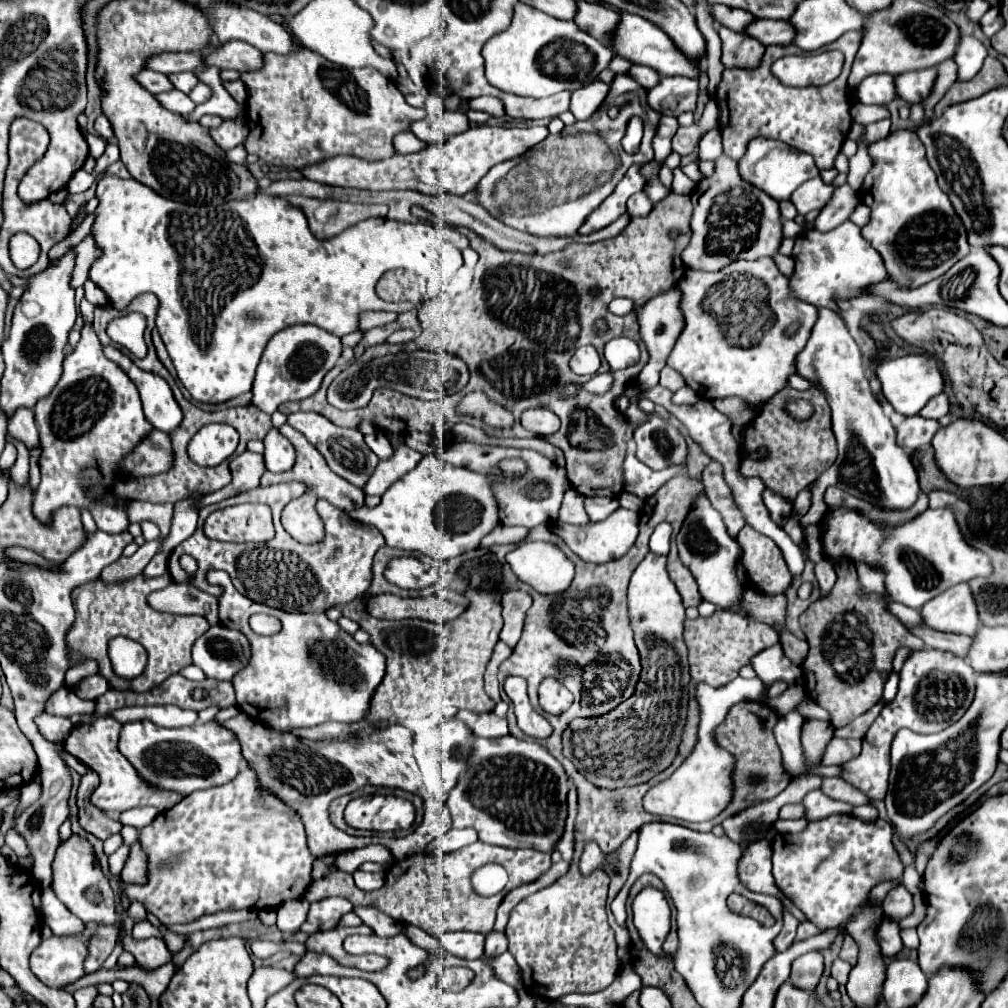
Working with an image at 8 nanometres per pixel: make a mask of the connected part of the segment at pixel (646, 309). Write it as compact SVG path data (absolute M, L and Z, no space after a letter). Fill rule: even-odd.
M674 287L666 293L660 293L658 297L650 299L650 303L646 303L644 307L638 309L638 323L640 323L640 335L642 335L642 341L646 343L648 347L648 353L650 353L650 361L648 365L642 369L640 377L638 377L638 387L640 389L652 389L654 385L658 385L658 379L660 379L660 371L662 367L666 365L666 359L670 355L670 349L674 347L674 341L678 339L678 333L682 331L682 313L678 309L680 305L680 289Z

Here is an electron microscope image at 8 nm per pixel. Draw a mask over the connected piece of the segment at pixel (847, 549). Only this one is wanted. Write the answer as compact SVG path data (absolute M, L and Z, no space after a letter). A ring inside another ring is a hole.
M828 509L820 525L824 527L824 557L836 563L844 559L864 559L872 567L882 567L886 571L886 593L890 599L912 609L920 609L956 583L988 577L992 573L990 557L968 545L950 509L928 509L896 529L872 525L870 519L854 509Z

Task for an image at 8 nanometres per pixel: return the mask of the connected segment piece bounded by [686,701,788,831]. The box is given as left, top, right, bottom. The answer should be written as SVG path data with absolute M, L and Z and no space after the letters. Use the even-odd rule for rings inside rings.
M738 703L730 709L726 721L716 729L716 737L718 737L718 743L728 749L730 753L736 755L738 759L738 785L742 787L742 793L738 795L738 803L732 803L732 811L724 811L722 813L722 819L714 819L714 821L708 821L708 823L686 823L686 827L690 829L698 829L698 831L710 831L714 825L722 823L726 817L730 815L736 815L740 811L744 811L746 807L754 805L754 803L760 803L760 801L766 801L766 799L772 799L776 797L780 791L786 789L788 785L788 777L782 769L782 757L780 757L780 749L774 741L774 725L778 723L778 713L772 711L772 707L768 707L766 715L760 715L758 713L764 713L764 707L768 707L766 703Z

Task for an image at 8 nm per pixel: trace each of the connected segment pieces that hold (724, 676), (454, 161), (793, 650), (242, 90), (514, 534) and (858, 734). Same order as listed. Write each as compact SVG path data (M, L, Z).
M718 609L714 617L708 619L686 619L684 641L692 641L692 689L696 689L698 683L722 687L734 679L740 667L748 665L756 653L776 643L776 629L766 623L748 623L748 619L742 619L738 613Z
M470 127L468 131L450 137L444 145L428 145L418 153L394 155L382 161L362 161L358 157L332 157L318 165L310 165L302 169L306 179L336 185L336 187L354 187L354 189L370 189L370 191L388 191L388 189L409 189L426 193L426 195L464 195L474 191L478 181L500 161L512 159L546 139L548 127Z
M782 631L780 633L780 643L784 647L784 653L796 663L796 665L802 665L806 653L808 653L808 643L806 641L800 641L800 639L794 639L792 633L788 631Z
M241 80L224 82L225 89L232 95L237 103L246 103L247 91L244 83Z
M498 525L492 533L488 533L482 539L482 547L492 547L492 545L502 545L502 543L520 543L526 539L530 529L522 526Z
M880 701L880 703L874 705L870 711L866 711L862 717L858 717L858 719L854 719L854 721L850 723L850 729L852 729L852 735L854 735L855 738L862 739L864 735L866 735L868 727L870 727L872 721L880 715L880 711L882 711L884 705L886 705L886 703Z

